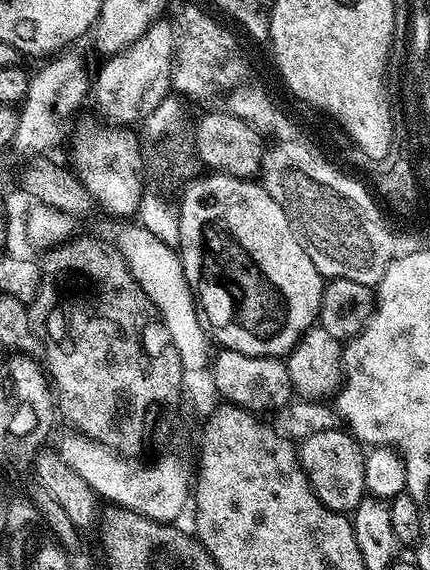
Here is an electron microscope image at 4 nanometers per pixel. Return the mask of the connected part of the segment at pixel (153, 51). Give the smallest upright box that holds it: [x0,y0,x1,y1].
[92,19,176,123]

